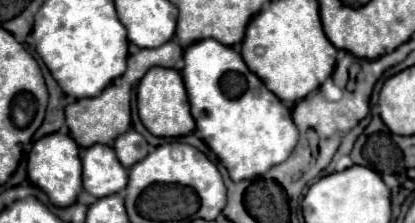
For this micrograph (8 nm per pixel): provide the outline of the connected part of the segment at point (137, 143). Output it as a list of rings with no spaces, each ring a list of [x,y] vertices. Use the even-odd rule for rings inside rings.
[[[129,130],[115,140],[113,150],[117,152],[117,158],[121,160],[121,164],[125,168],[131,168],[133,164],[141,162],[147,156],[149,146],[141,134],[137,134],[135,130]]]

